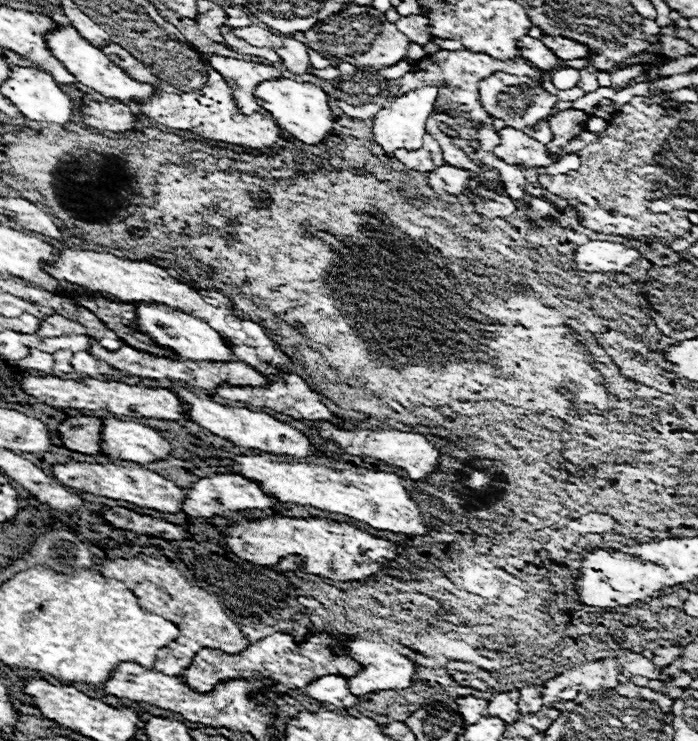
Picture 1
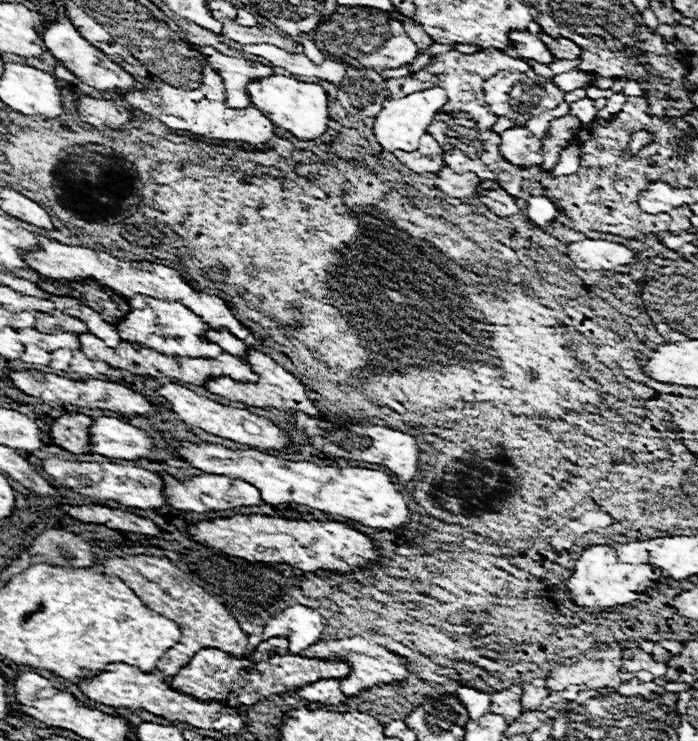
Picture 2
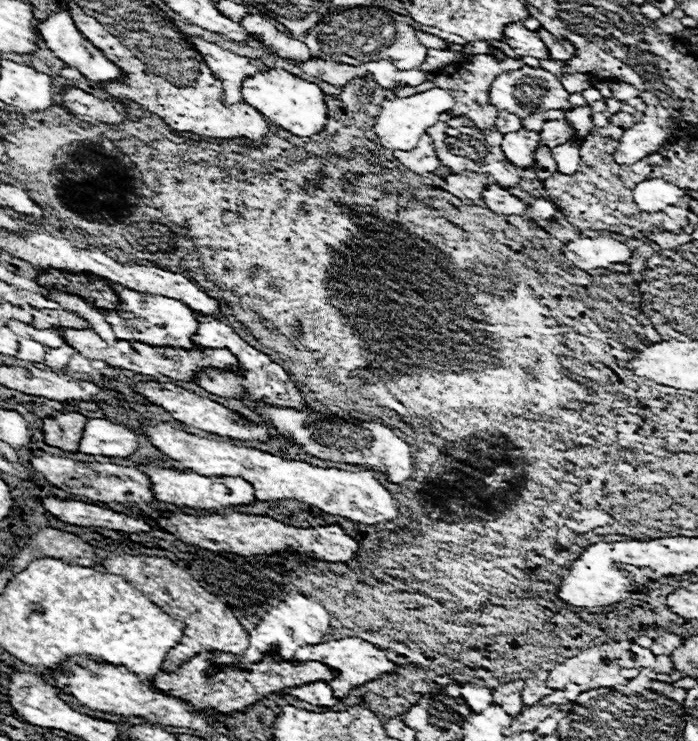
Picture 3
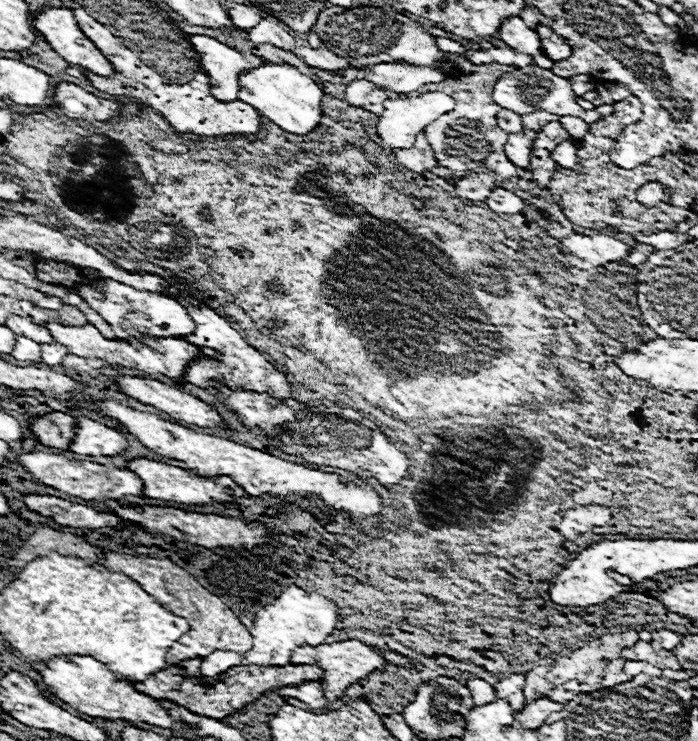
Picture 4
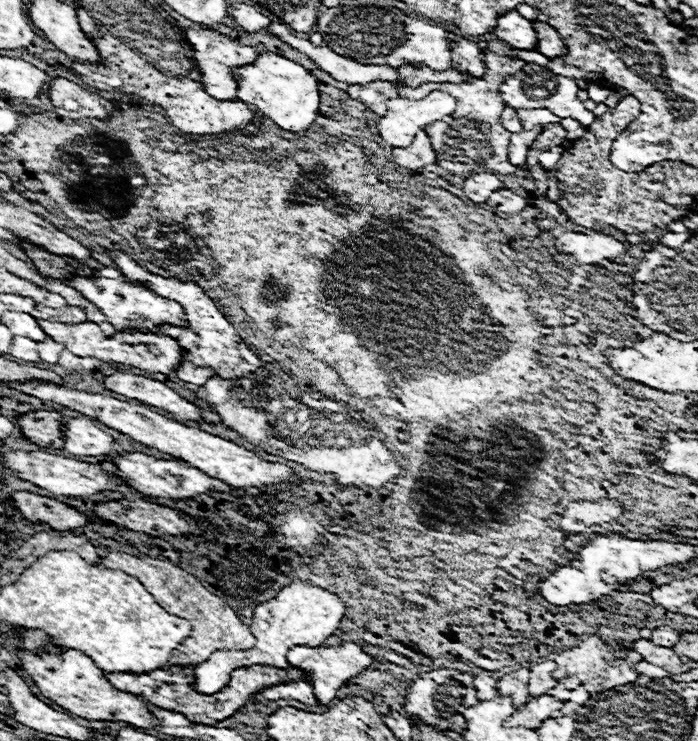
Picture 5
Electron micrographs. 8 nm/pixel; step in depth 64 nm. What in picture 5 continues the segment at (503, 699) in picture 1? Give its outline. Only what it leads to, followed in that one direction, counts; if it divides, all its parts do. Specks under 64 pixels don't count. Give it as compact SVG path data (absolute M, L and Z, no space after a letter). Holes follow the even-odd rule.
M520 668L512 674L506 674L504 678L498 680L498 692L502 696L512 696L514 706L518 708L520 704L526 704L530 694L528 694L528 668Z

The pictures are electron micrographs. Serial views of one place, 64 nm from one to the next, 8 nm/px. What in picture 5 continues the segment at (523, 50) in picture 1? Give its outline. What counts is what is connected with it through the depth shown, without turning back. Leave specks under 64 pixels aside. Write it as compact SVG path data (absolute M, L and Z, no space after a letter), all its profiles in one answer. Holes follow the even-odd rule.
M516 10L498 16L496 28L492 30L492 34L512 48L532 50L536 46L536 32L534 32L530 20L520 16Z

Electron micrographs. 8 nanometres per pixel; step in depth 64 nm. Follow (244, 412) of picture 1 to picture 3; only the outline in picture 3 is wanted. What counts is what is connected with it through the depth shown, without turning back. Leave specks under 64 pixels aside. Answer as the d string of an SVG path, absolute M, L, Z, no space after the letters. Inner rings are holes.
M136 382L132 384L134 392L144 396L150 404L156 404L160 408L164 408L166 412L172 414L174 420L184 422L186 426L194 426L218 436L228 436L228 438L238 438L238 440L256 440L256 442L266 442L268 440L268 428L266 426L258 426L258 424L248 424L246 420L242 420L236 412L224 408L218 402L212 402L208 398L200 398L194 392L188 392L176 384L162 384L162 382Z

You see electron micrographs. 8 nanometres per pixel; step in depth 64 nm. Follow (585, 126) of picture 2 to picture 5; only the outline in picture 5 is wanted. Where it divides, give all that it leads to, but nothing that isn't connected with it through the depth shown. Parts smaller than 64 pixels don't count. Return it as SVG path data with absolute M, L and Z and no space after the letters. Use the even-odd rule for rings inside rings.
M564 118L560 124L564 124L564 130L568 132L568 140L578 140L586 130L584 130L584 126L582 124L578 124L576 120L572 120L572 118Z

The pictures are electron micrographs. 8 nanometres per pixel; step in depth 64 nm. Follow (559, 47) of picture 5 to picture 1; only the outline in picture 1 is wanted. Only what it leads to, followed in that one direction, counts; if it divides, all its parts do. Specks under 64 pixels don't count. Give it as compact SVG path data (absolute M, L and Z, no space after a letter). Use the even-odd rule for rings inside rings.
M542 34L540 40L544 40L544 44L548 44L548 48L552 48L552 52L556 52L556 56L560 60L574 60L574 58L586 58L588 56L588 48L584 48L584 44L576 44L574 40L562 38L562 36L548 36Z

